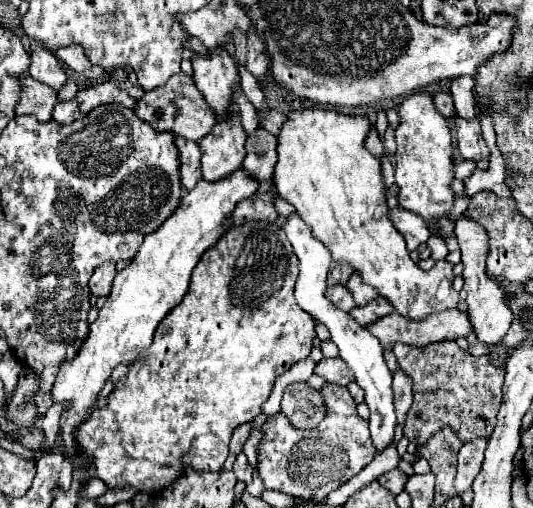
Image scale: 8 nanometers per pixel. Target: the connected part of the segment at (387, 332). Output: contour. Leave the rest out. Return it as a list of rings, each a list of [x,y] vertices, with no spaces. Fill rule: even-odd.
[[[448,309],[442,313],[434,313],[430,317],[426,317],[424,321],[412,321],[406,319],[398,313],[390,313],[386,317],[382,317],[380,321],[376,321],[374,325],[368,327],[368,331],[380,339],[382,347],[386,351],[390,351],[394,347],[394,343],[406,343],[406,345],[414,345],[414,347],[424,347],[428,343],[434,341],[446,341],[446,339],[458,339],[458,337],[468,337],[470,333],[474,333],[474,327],[470,327],[470,319],[466,313],[458,311],[458,309]]]

